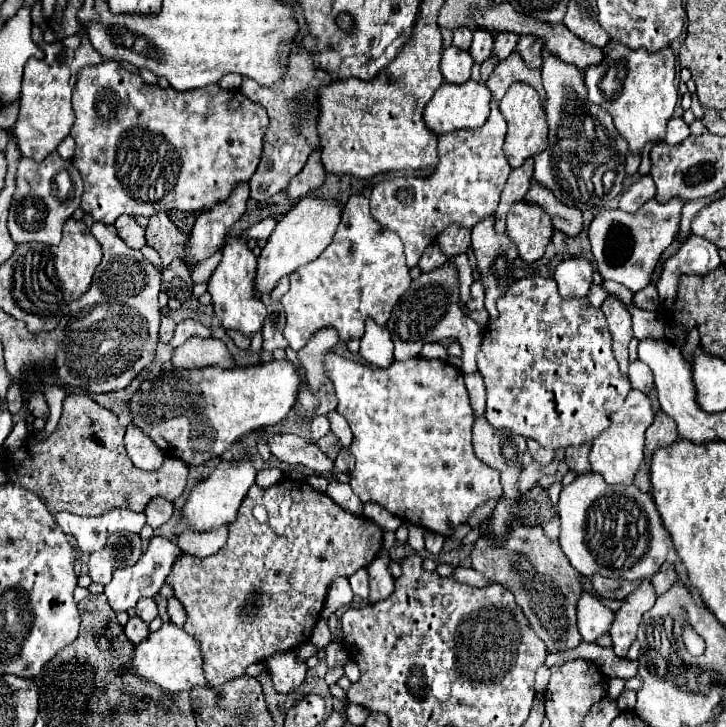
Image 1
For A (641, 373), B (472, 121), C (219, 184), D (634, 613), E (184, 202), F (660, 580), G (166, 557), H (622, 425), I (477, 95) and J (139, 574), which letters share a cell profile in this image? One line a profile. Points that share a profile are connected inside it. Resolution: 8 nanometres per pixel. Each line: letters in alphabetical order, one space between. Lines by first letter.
A
B I
C E
D
F
G J
H

